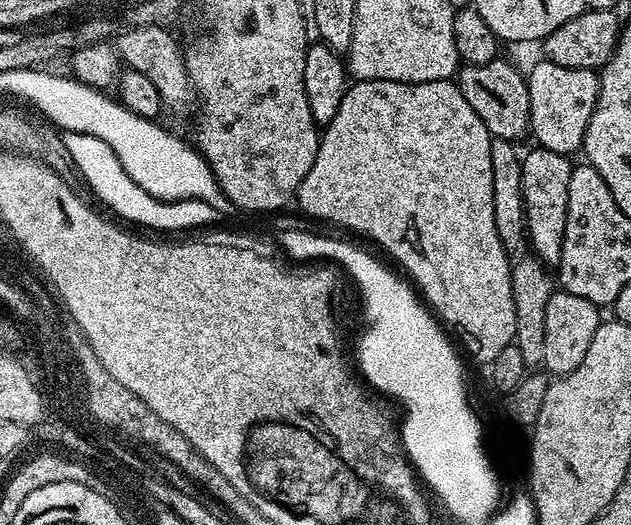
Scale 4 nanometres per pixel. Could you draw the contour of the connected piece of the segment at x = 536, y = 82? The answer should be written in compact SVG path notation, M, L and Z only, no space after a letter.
M539 61L539 64L532 69L531 75L526 76L527 88L529 89L529 109L531 110L531 125L529 128L530 134L535 134L534 142L540 147L549 149L553 153L561 153L562 155L571 157L574 156L574 151L578 152L583 146L583 138L585 137L585 129L589 125L589 117L593 117L593 109L597 105L597 97L599 96L599 76L595 71L589 69L565 69L565 65L557 65L546 61Z

